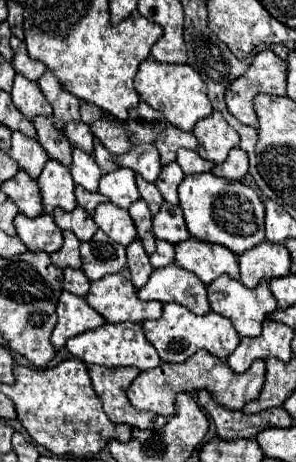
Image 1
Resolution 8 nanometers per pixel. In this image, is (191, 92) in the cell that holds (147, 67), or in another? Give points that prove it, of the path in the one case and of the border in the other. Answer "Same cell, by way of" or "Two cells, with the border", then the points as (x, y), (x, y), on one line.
Same cell, by way of (159, 89), (179, 95)

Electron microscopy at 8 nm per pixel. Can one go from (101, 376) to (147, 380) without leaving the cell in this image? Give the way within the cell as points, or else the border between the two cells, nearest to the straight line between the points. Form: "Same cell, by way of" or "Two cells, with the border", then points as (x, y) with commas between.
Two cells, with the border (141, 372), (130, 387), (128, 387), (127, 396), (130, 403), (136, 409), (149, 411), (156, 415), (163, 415), (167, 418)

